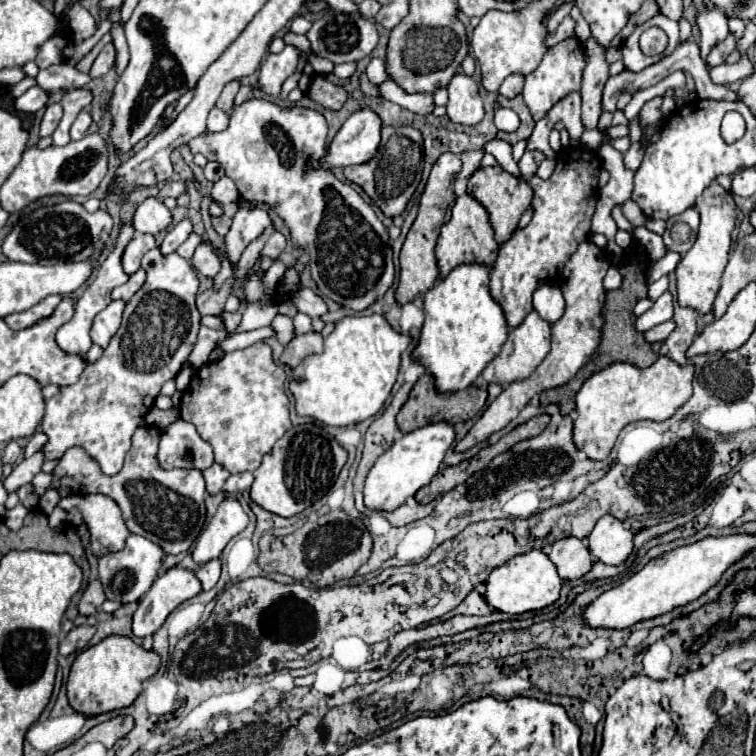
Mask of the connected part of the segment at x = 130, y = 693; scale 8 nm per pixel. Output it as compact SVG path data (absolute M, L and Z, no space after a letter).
M108 636L76 656L66 684L68 702L72 710L90 718L104 712L122 710L138 698L138 694L142 692L142 682L154 676L158 668L160 656L156 652L144 650L126 636Z

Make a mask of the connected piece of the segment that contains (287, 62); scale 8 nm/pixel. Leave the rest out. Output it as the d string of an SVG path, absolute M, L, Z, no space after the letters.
M286 46L280 54L268 54L260 66L260 78L258 78L260 88L266 94L278 98L284 80L296 72L298 60L300 60L300 50L294 46Z

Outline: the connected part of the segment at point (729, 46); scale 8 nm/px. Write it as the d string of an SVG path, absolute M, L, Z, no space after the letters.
M730 34L726 40L722 40L720 44L716 44L716 46L712 48L712 52L710 52L708 58L706 58L706 64L708 64L710 68L714 68L714 66L718 66L718 64L724 64L726 58L734 52L734 48L736 48L736 40L734 40L734 36Z

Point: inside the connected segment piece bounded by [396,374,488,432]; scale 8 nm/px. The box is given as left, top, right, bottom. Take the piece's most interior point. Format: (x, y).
(424, 406)

